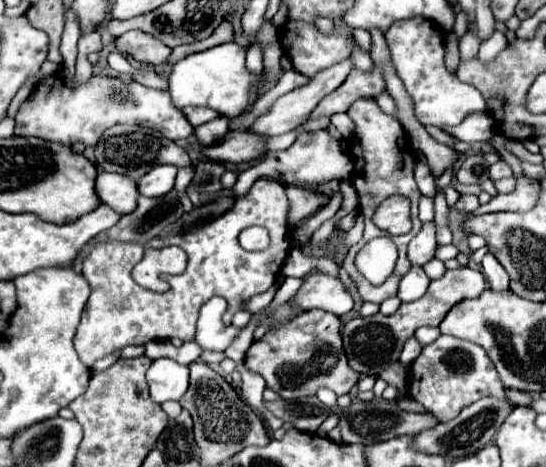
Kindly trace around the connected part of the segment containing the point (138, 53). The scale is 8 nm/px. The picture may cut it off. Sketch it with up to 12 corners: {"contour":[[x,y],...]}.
{"contour":[[130,30],[114,40],[138,62],[166,64],[172,52],[154,36]]}

